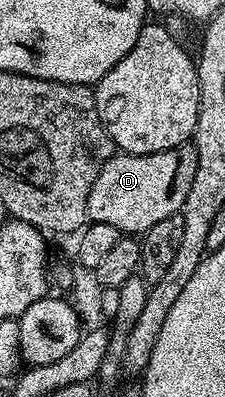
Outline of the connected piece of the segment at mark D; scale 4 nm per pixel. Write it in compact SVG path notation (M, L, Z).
M191 143L160 153L116 152L101 167L97 179L93 179L87 204L87 220L109 223L109 227L117 227L123 235L142 235L149 227L153 227L153 223L161 223L161 219L169 219L182 210L185 195L189 195L189 187L193 187L193 175L197 175L197 151Z

